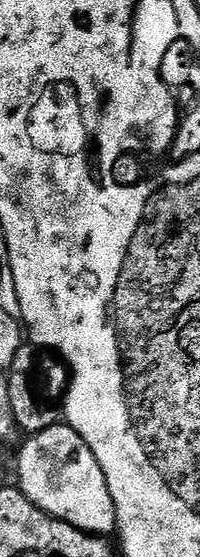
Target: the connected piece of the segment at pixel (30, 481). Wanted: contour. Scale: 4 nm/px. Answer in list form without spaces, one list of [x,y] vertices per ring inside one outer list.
[[[67,424],[54,425],[27,440],[28,443],[25,441],[19,447],[19,489],[41,510],[77,526],[79,530],[97,536],[113,533],[116,530],[116,502],[91,444]]]

